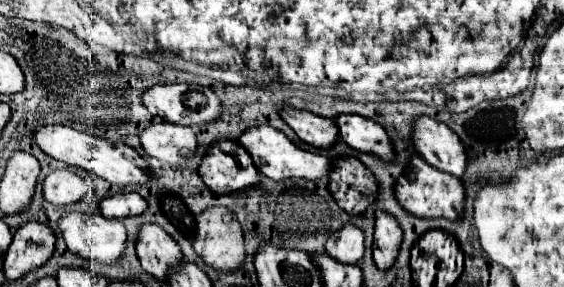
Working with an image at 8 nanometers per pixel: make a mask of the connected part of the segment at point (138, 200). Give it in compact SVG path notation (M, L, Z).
M116 193L108 195L102 201L100 209L106 215L106 219L126 219L142 215L148 209L148 205L138 193Z

